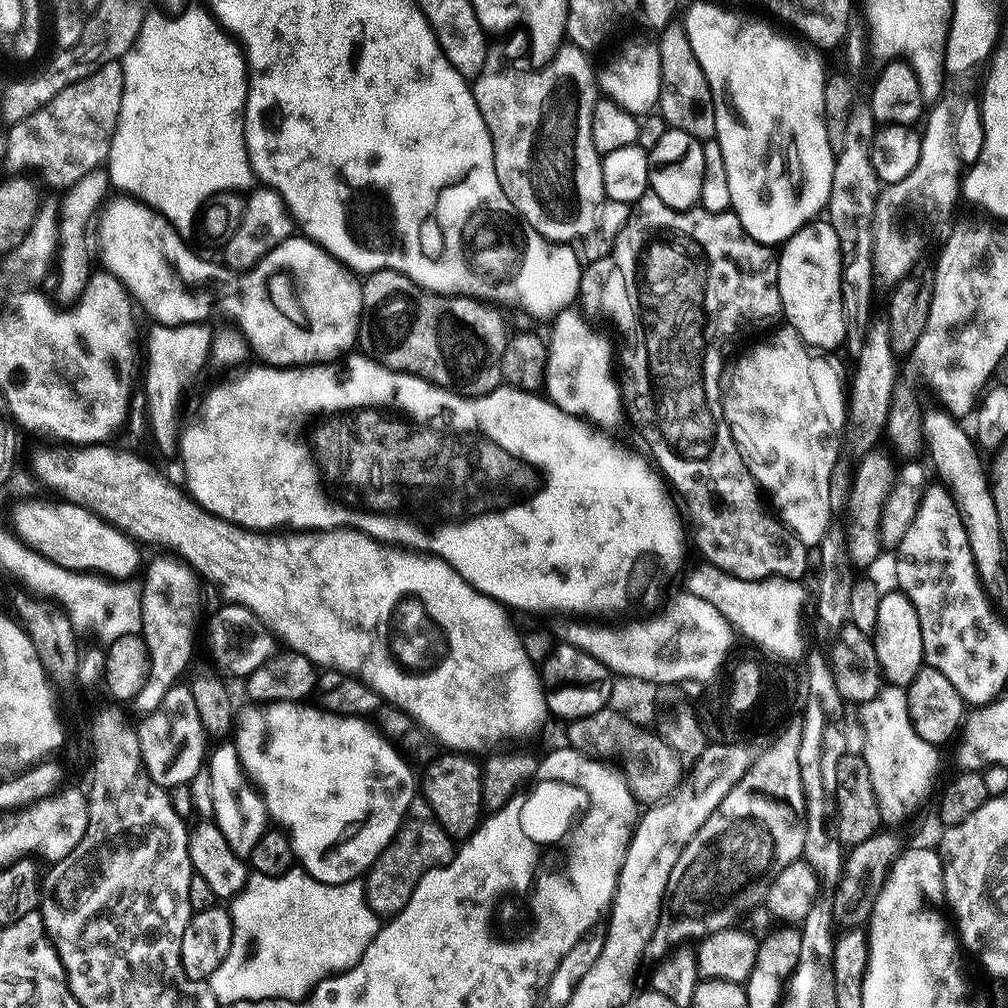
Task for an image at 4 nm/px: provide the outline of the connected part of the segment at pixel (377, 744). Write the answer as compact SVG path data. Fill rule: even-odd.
M312 702L253 703L248 707L252 708L239 709L234 720L240 764L264 797L269 817L287 832L299 867L323 884L361 879L396 837L410 802L418 795L413 765L367 719L325 712Z

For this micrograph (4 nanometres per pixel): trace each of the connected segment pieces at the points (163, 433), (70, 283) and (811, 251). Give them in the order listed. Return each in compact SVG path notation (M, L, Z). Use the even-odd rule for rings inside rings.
M153 323L152 329L148 332L148 365L144 368L144 389L142 395L145 404L148 406L148 422L150 425L150 436L162 451L168 452L177 447L178 444L178 423L176 424L176 414L180 410L180 399L184 396L184 387L188 382L204 368L204 363L209 363L209 348L212 342L213 329L204 328L203 323L179 324L170 326L169 324Z
M99 167L72 184L61 199L60 247L57 251L56 259L56 275L58 274L58 280L56 282L54 298L62 306L71 306L80 300L81 294L86 288L86 282L89 281L91 276L92 266L89 266L88 250L83 244L86 226L91 218L93 221L99 206L105 199L104 194L106 190L109 191L109 188L110 181L107 171Z
M817 218L811 220L809 224L803 224L800 229L793 234L789 240L784 241L782 247L778 252L778 294L780 295L780 311L783 319L785 320L787 327L793 328L797 334L799 334L804 341L808 344L809 348L817 349L825 354L835 353L835 348L838 349L844 343L844 335L846 334L846 318L843 317L843 306L842 306L842 280L843 280L843 264L842 258L839 254L839 242L838 237L834 234L834 227L832 227L827 219Z

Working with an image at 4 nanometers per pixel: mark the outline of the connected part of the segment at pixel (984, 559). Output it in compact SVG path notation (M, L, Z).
M936 408L930 409L928 413L925 411L920 417L922 440L928 443L928 456L932 459L930 468L935 475L936 472L940 475L937 476L939 483L947 488L958 506L964 529L970 538L970 548L974 554L980 583L989 593L995 594L1004 584L1006 545L1002 542L1002 534L998 526L998 510L994 506L990 480L986 475L985 465L983 468L980 462L981 453L969 429L967 432L956 421L959 419L953 413Z

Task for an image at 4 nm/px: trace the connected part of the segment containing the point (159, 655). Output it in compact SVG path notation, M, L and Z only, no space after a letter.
M160 554L143 569L144 586L139 589L141 598L141 628L139 635L147 652L147 672L138 694L132 697L130 707L139 714L155 712L170 690L181 679L192 656L192 603L196 600L196 573L180 558Z

